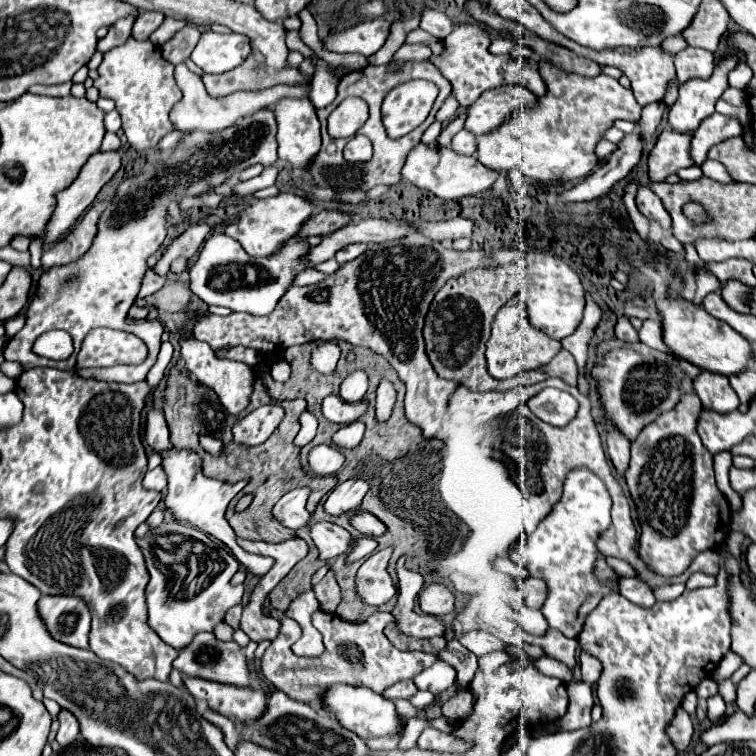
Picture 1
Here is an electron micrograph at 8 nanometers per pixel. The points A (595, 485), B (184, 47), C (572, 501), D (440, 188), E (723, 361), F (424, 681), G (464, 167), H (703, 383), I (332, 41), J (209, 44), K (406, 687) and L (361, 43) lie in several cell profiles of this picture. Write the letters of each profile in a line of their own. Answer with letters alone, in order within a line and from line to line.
A C
B
D G
E
F
H
I L
J
K

